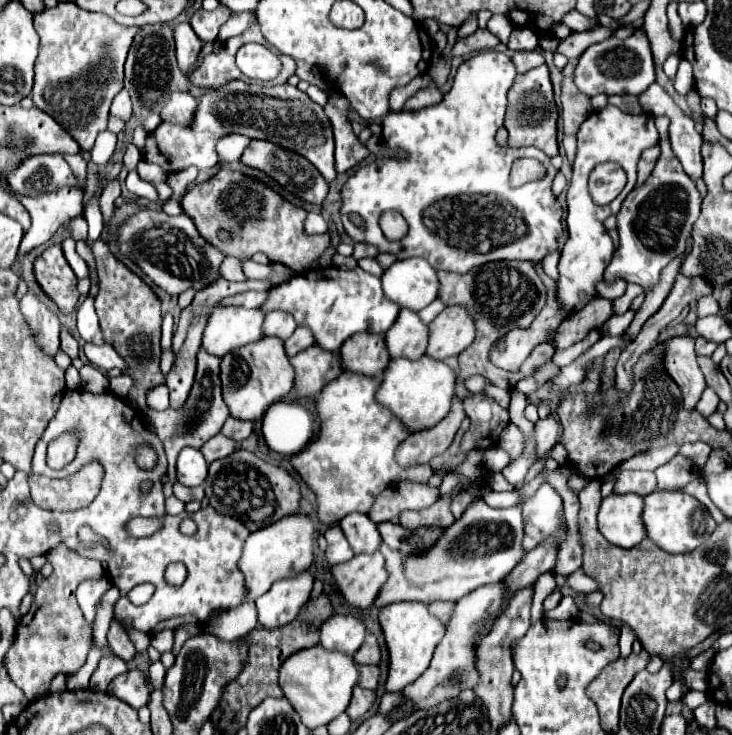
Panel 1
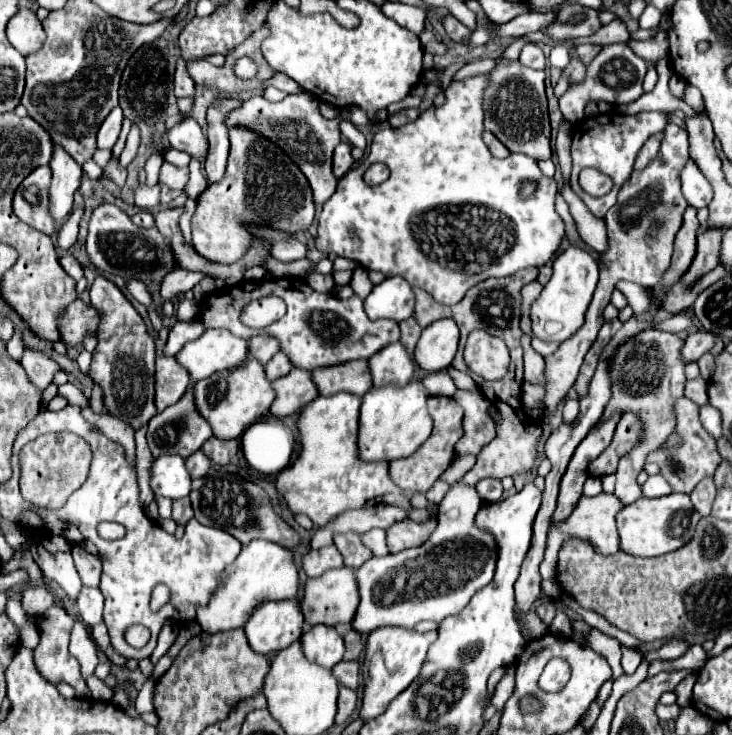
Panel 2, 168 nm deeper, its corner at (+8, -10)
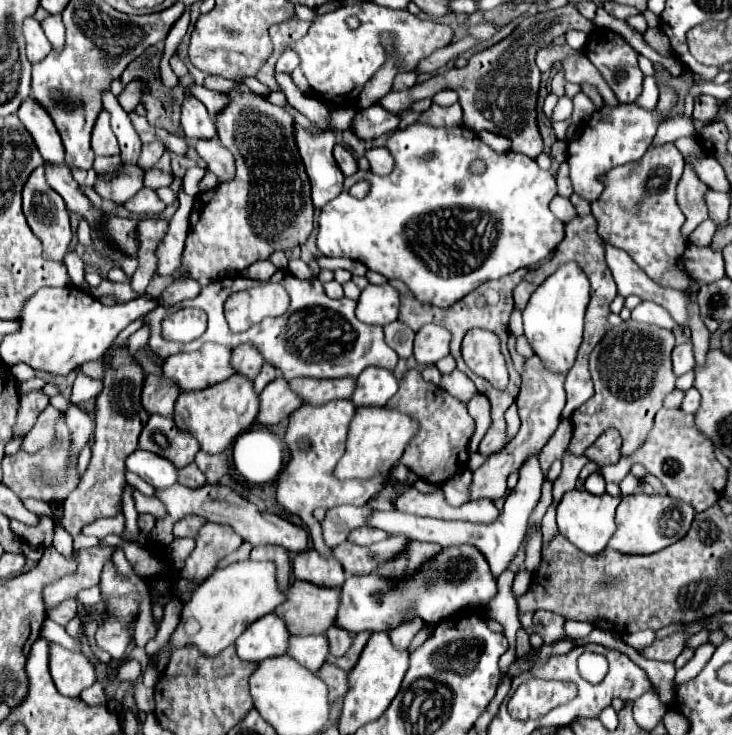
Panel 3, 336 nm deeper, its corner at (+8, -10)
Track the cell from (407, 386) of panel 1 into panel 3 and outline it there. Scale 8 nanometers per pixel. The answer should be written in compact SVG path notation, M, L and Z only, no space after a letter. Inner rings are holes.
M387 406L359 408L351 420L347 450L335 468L335 476L337 478L371 478L383 470L389 470L391 466L399 462L407 444L417 436L417 432L419 432L419 422L417 418L411 418L409 414L403 414Z

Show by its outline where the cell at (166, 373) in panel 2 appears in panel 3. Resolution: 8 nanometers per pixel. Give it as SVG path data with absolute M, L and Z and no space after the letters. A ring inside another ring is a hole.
M147 374L145 386L143 386L143 406L149 414L163 414L173 416L177 396L181 394L179 386L163 376L163 374Z

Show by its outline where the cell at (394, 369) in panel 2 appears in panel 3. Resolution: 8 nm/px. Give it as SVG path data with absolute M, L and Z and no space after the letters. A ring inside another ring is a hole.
M367 368L357 376L357 388L351 396L355 406L385 406L397 392L399 382L393 370Z

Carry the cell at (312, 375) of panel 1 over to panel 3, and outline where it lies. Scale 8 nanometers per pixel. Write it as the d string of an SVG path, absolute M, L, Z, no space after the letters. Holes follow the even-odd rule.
M275 378L265 390L259 394L261 410L257 422L263 426L275 426L281 420L289 418L301 404L301 396L297 396L285 378Z

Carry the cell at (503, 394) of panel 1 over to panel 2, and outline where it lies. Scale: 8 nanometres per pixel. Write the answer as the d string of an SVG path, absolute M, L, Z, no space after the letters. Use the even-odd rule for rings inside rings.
M449 366L449 368L447 368L447 374L453 378L453 382L455 382L457 388L461 388L461 390L477 390L475 382L473 382L465 372L459 372L459 370L455 370L453 366Z

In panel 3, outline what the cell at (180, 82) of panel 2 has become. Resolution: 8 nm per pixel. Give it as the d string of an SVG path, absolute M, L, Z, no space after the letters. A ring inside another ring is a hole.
M185 92L185 98L183 98L181 128L189 140L213 138L215 136L215 124L209 118L207 108L191 92Z

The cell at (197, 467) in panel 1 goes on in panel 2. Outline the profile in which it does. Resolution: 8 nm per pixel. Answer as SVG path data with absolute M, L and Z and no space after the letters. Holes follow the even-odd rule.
M179 456L153 458L149 484L157 496L167 496L173 500L189 496L191 478L185 468L185 460Z

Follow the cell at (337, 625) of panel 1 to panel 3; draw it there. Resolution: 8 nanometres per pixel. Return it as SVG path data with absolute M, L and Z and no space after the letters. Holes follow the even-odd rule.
M303 634L291 636L287 650L301 666L307 666L311 672L317 672L329 656L329 640L323 634Z

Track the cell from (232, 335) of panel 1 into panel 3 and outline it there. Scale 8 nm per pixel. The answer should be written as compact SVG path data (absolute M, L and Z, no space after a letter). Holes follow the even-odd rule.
M205 342L201 350L169 356L163 362L163 374L173 378L185 392L199 388L203 390L235 374L231 366L231 354L233 350L223 344Z

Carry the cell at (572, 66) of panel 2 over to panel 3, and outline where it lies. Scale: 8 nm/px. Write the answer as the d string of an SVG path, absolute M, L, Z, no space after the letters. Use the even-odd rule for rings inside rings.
M563 68L555 74L555 78L551 80L551 90L553 90L553 94L557 94L557 96L565 96L565 72L563 72Z

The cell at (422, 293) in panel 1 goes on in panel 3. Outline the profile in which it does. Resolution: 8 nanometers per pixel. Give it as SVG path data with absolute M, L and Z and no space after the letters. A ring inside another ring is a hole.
M369 284L357 302L357 318L365 324L387 326L399 316L399 292L391 284Z

